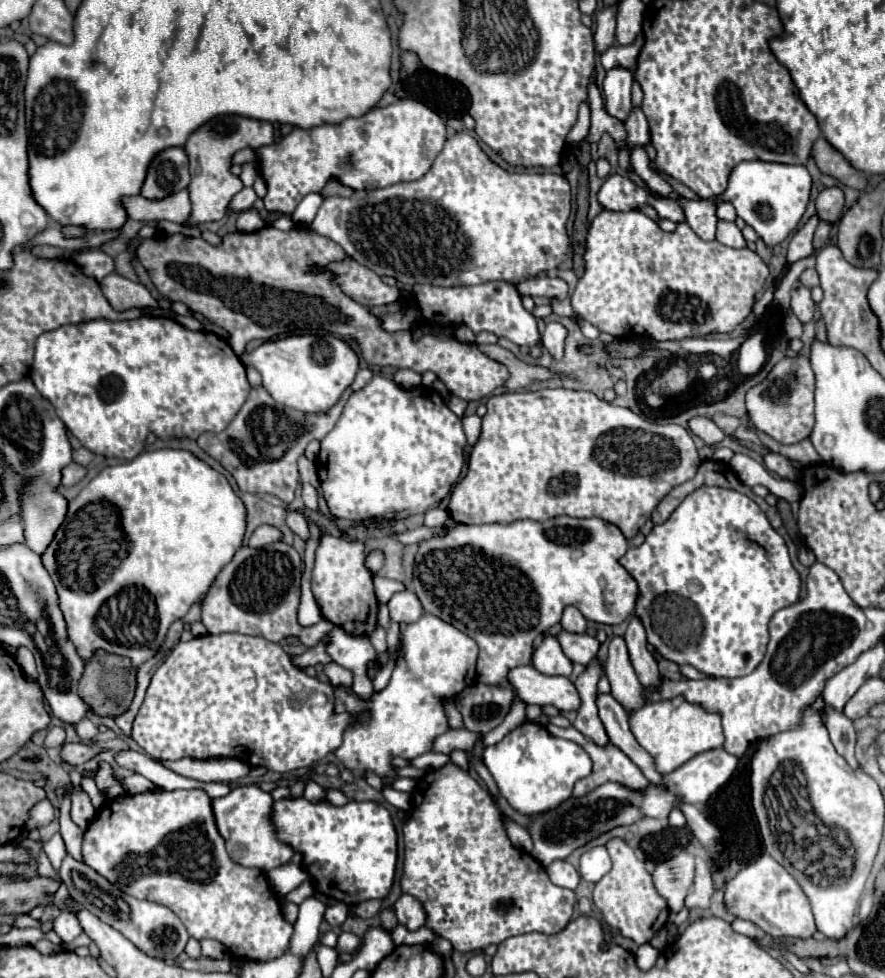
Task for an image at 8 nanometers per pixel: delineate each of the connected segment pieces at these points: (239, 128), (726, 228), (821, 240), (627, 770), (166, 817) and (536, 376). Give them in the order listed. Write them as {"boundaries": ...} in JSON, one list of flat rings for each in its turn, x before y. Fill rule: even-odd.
{"boundaries":[[[239,115,215,117,189,135,185,143,185,151,189,155,189,171,191,171,189,195,191,195,191,205,193,205,189,225,223,219,231,197,243,189,241,179,229,173,231,155,245,147,261,147,269,143,273,143,271,123,249,119,249,117,239,117]],[[717,221,717,241,727,247,745,247,739,227,731,221]],[[819,221,819,225,817,225,817,231,815,231,815,239,813,239,813,245,815,245,815,251,819,251,825,243,827,243,827,239,829,239,829,233,831,233,831,223,823,223,823,221]],[[549,723,547,731,555,737,563,737,579,743,593,761,593,773,587,779,575,783,573,795,587,795,587,791,593,791,595,787,599,787,599,783,609,783,609,781,623,783,623,787,647,787,649,781,643,777,639,767,615,745,609,743,607,747,599,747,593,741,589,741,585,735,581,735,575,727,561,729]],[[201,789,149,791,127,795,121,803,105,801,83,837,83,861,123,893,167,905,183,921,193,939,217,939,237,959,277,959,287,951,287,943,291,943,293,925,281,915,281,907,265,873,241,867,229,859,225,841,215,827,211,799]],[[479,345,479,349,483,353,487,353,491,359,495,361,501,361,509,367,509,373,511,377,507,379,505,387,509,387,511,391,515,389,523,389,527,385,531,385,533,381,547,381,547,379,553,379,555,373,547,367,541,367,541,365,531,365,531,363,525,363,521,359,517,359,511,351,503,349,501,345]]]}

